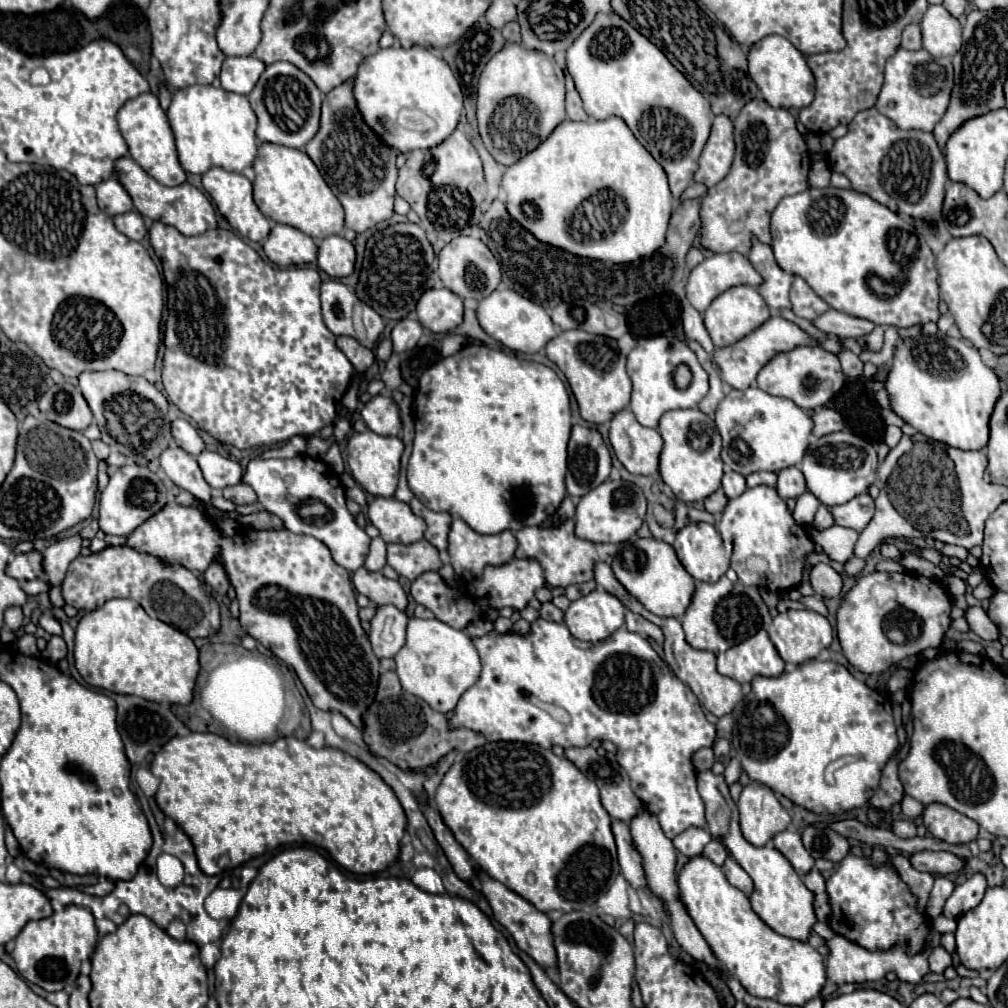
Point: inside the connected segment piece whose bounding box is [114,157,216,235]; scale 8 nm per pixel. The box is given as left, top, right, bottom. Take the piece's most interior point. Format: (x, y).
(184, 207)

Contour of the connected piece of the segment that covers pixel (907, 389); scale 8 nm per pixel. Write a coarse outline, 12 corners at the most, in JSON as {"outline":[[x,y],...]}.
{"outline":[[966,339],[894,349],[892,411],[922,435],[986,447],[996,373]]}

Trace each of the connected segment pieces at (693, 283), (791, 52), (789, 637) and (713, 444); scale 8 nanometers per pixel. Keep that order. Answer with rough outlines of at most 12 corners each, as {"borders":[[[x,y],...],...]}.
{"borders":[[[714,253],[688,273],[698,311],[736,285],[762,277],[744,255]],[[782,35],[748,51],[748,73],[772,107],[806,107],[814,77]],[[778,613],[768,635],[786,663],[800,665],[832,643],[826,617]],[[700,409],[662,415],[662,481],[676,499],[710,497],[720,435]]]}

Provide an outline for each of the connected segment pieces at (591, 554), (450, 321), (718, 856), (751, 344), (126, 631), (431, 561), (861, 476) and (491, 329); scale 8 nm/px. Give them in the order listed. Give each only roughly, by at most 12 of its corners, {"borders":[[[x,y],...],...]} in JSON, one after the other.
{"borders":[[[574,521],[524,527],[516,557],[536,559],[550,587],[592,579],[594,543]],[[450,289],[422,293],[422,327],[434,333],[462,323],[462,299]],[[716,839],[704,847],[702,855],[722,867],[726,861],[724,845]],[[770,317],[738,343],[714,349],[720,379],[746,389],[782,351],[840,341],[816,341],[798,325]],[[132,599],[86,613],[88,685],[186,705],[198,649]],[[426,539],[388,545],[388,565],[408,581],[444,563]],[[850,429],[810,437],[806,487],[842,505],[876,479],[878,455]],[[510,289],[478,301],[480,327],[538,353],[558,335],[544,307]]]}

